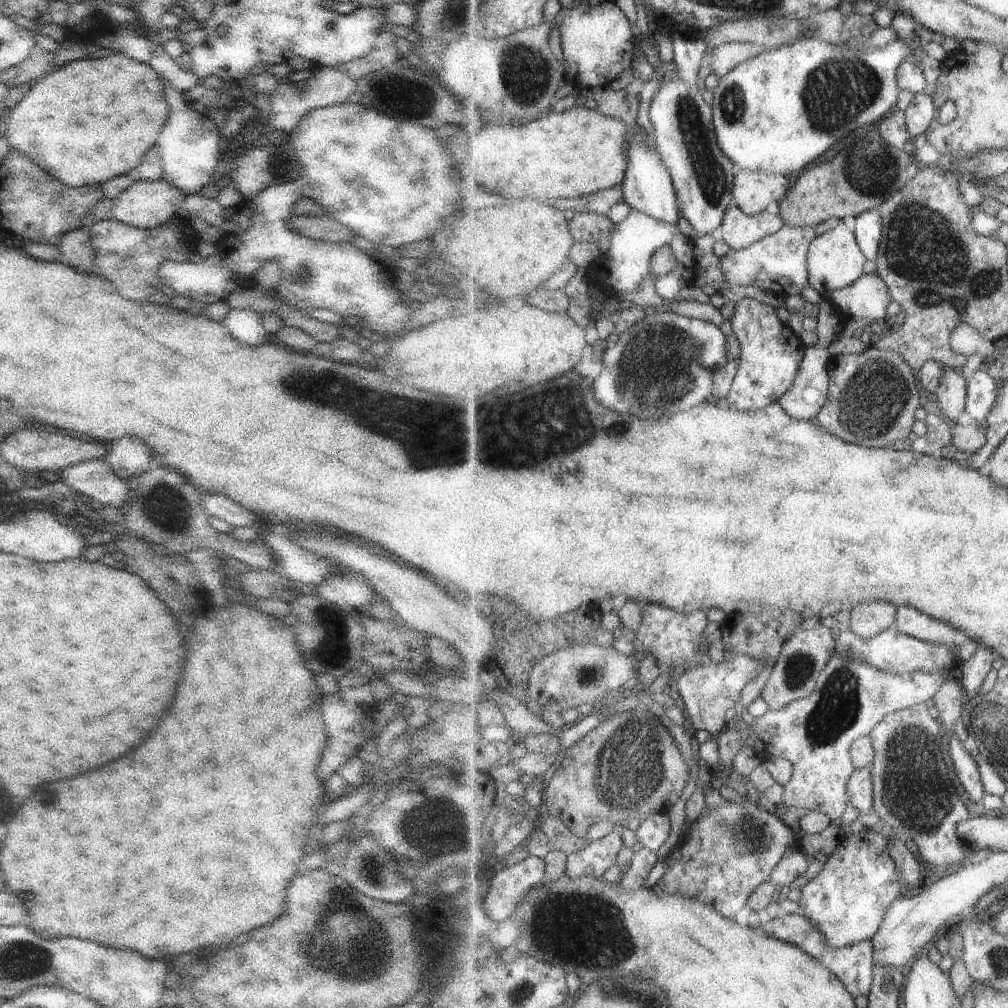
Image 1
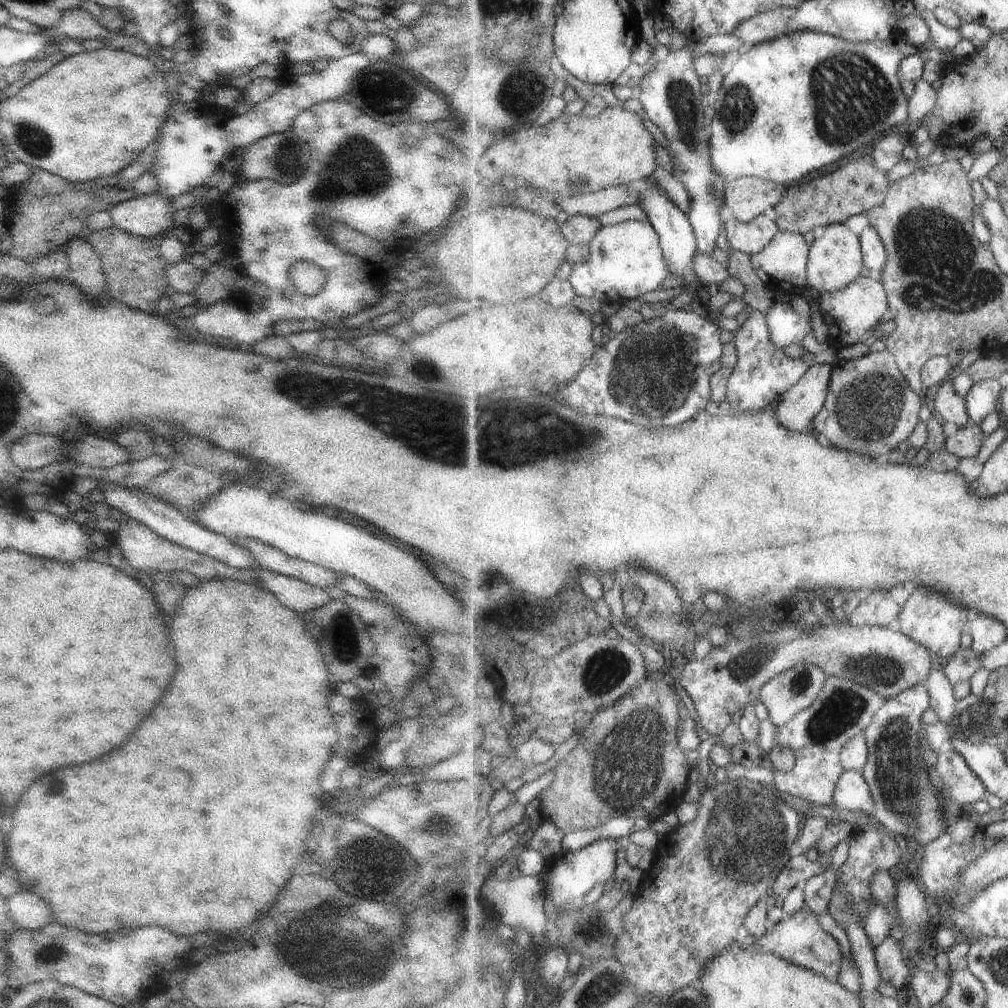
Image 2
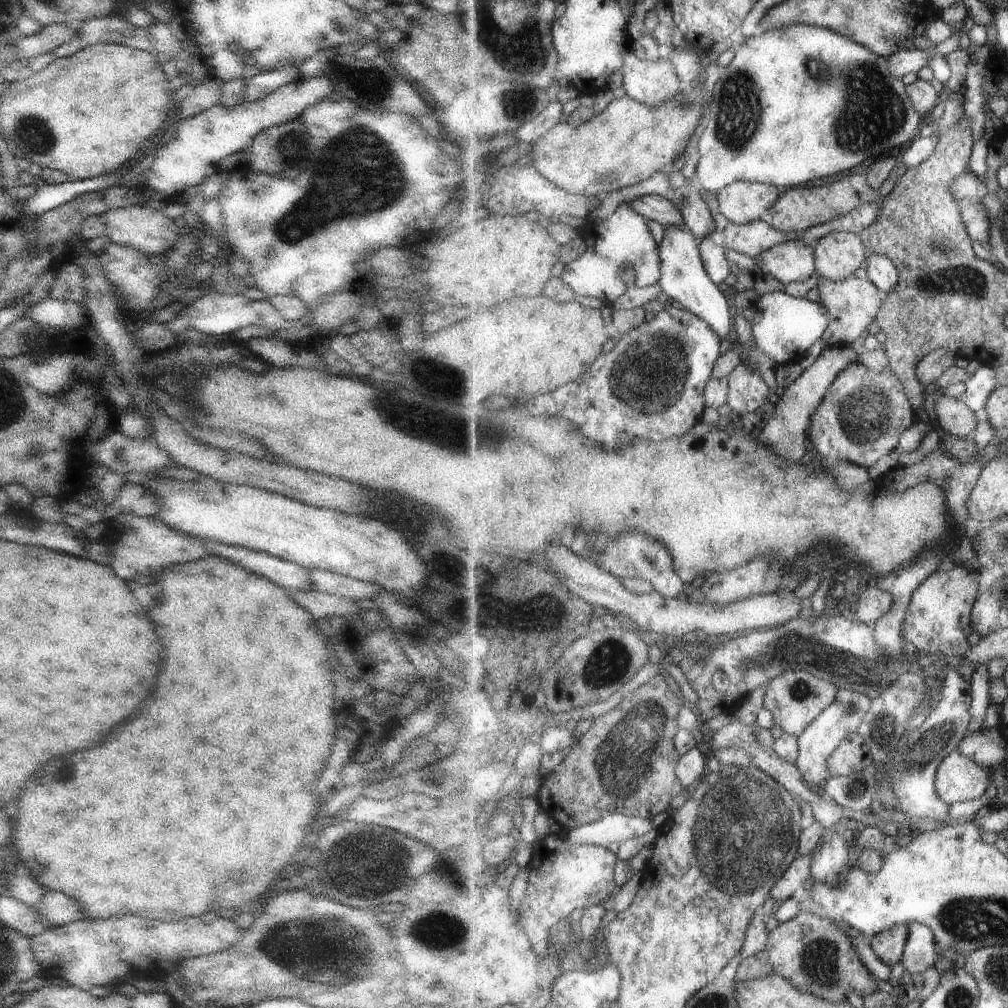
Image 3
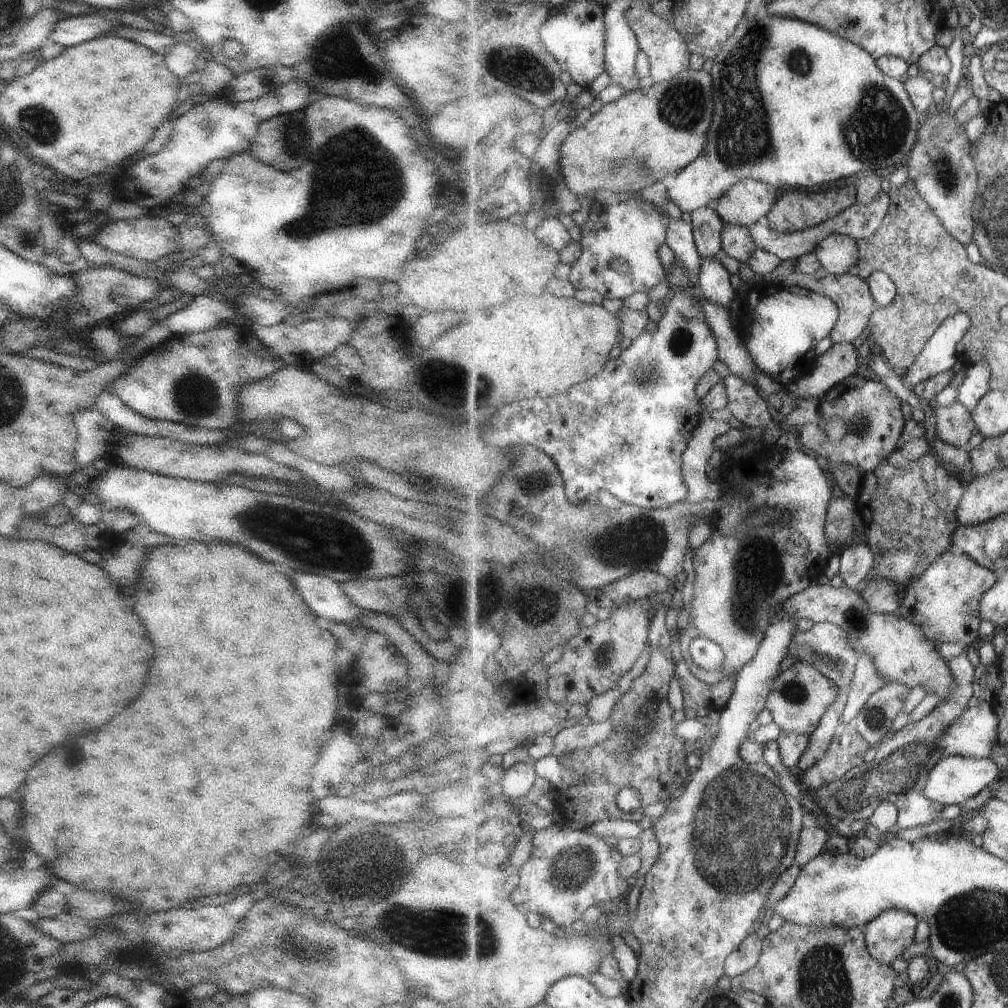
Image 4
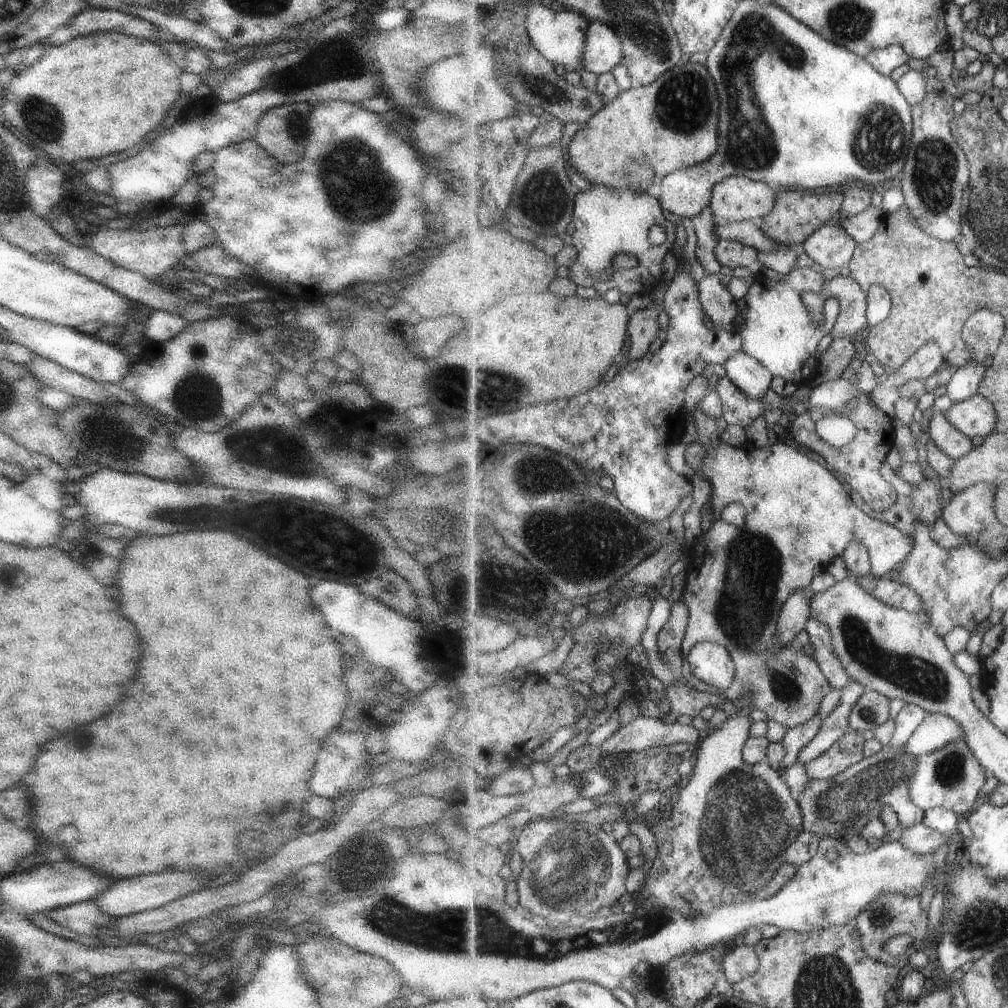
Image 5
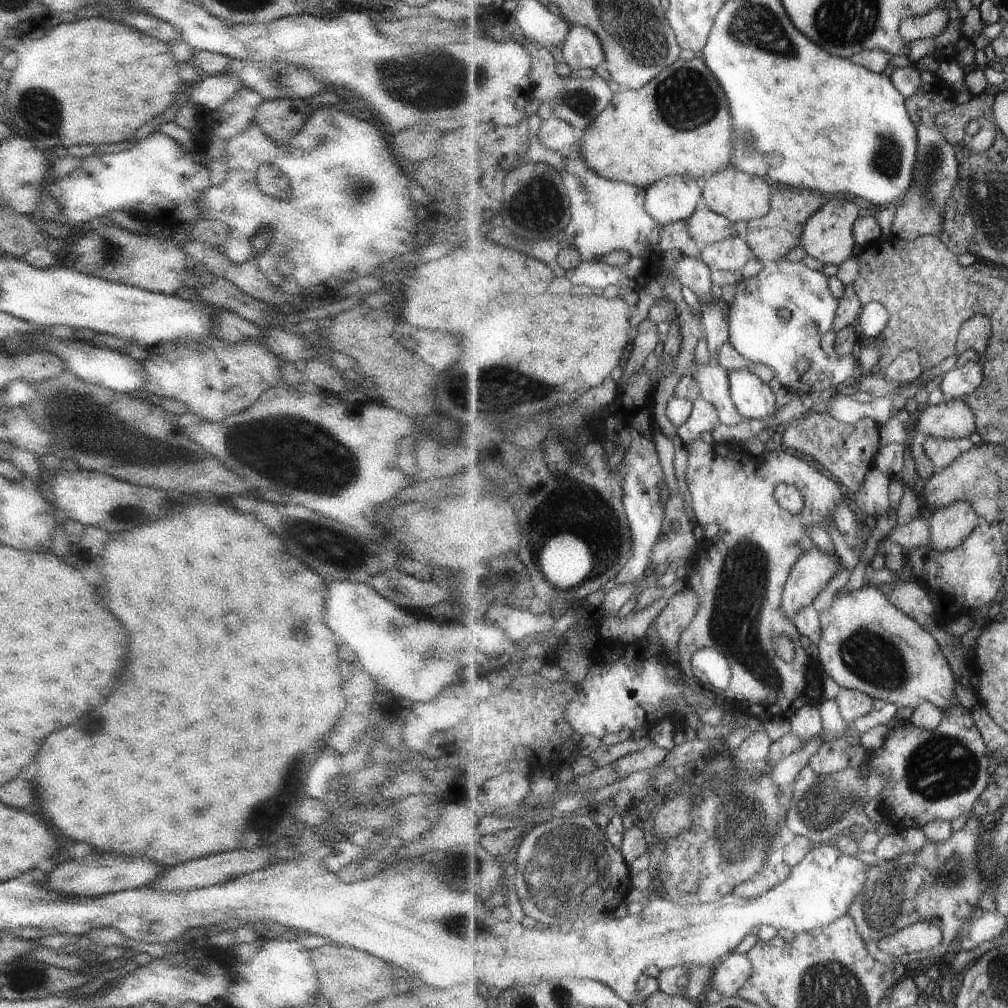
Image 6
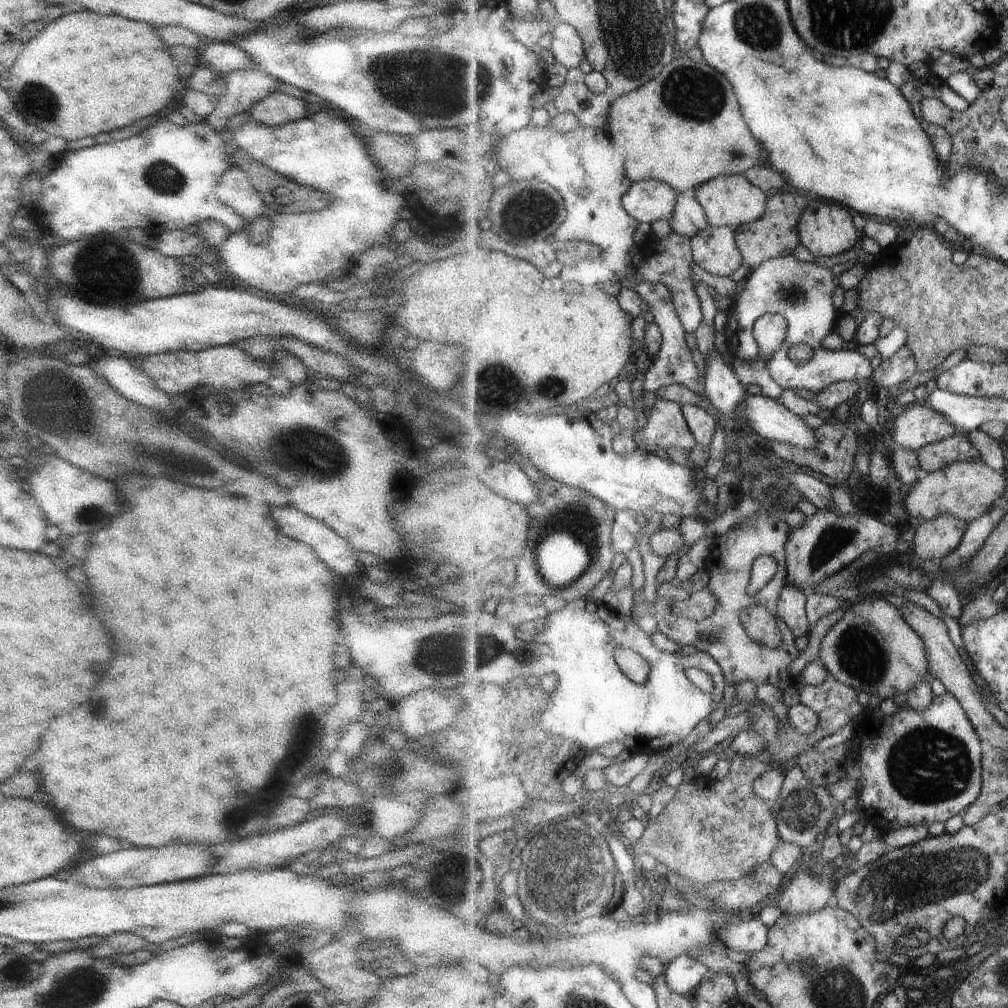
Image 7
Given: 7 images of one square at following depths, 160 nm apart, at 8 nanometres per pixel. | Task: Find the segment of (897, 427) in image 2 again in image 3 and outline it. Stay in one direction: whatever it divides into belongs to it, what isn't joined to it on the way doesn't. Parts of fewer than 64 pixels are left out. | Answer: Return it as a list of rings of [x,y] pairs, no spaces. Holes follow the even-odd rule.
[[[855,361],[836,376],[821,406],[812,416],[808,438],[821,453],[825,469],[837,461],[871,468],[880,458],[891,454],[903,432],[915,424],[915,409],[904,382],[889,368],[877,371]]]

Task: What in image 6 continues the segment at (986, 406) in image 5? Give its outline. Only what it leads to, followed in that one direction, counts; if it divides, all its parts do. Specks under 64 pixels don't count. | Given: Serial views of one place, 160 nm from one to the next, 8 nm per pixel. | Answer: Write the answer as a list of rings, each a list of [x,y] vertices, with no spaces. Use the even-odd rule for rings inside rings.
[[[965,399],[923,405],[919,409],[915,432],[939,439],[965,438],[976,432],[976,414]]]

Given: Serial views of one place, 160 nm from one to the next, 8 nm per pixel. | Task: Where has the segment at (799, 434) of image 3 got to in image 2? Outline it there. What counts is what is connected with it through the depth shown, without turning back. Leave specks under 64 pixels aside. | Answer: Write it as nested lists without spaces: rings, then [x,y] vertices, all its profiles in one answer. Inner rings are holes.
[[[835,356],[829,364],[811,365],[792,389],[777,400],[776,417],[790,431],[803,432],[825,406],[834,366],[840,362]]]

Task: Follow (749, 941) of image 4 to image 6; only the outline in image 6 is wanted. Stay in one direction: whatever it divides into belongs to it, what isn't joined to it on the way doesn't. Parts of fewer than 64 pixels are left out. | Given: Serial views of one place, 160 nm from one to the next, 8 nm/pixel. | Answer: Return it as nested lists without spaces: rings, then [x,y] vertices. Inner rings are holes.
[[[735,950],[716,963],[711,988],[722,992],[725,997],[735,997],[753,971],[748,953],[740,953]]]

